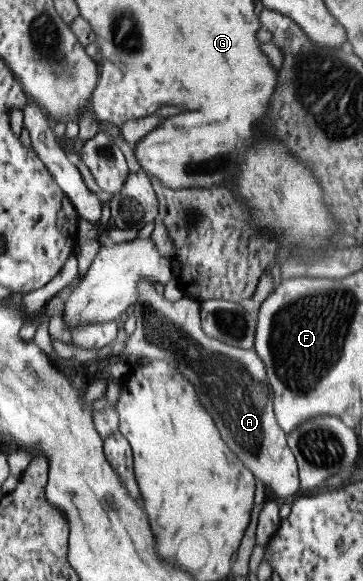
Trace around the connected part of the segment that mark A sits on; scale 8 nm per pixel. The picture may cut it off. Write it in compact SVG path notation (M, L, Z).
M139 278L137 282L138 301L134 302L133 311L137 318L137 327L133 334L128 337L124 351L119 358L129 360L131 355L145 356L149 360L167 361L168 365L174 366L183 377L187 377L201 401L201 405L210 413L215 421L215 428L220 432L223 442L227 447L246 465L247 469L255 475L258 481L263 481L268 489L271 489L281 500L286 500L297 494L301 487L299 479L299 467L295 455L291 449L287 449L287 435L275 419L273 400L275 393L269 383L264 362L258 357L253 349L241 349L227 343L219 342L208 337L202 331L200 323L200 303L189 298L181 298L179 301L169 302L168 299L159 295L151 282Z

